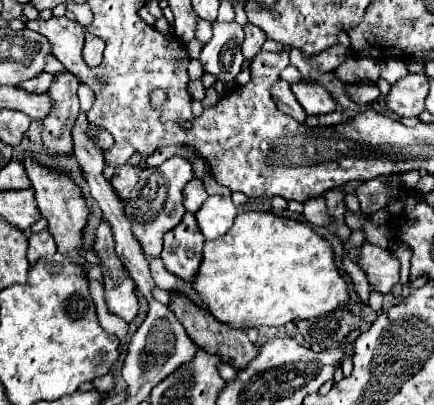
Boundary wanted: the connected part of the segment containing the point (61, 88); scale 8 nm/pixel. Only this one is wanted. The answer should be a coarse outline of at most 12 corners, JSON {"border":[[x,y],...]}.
{"border":[[64,72],[48,90],[52,110],[42,120],[48,156],[72,156],[80,112],[78,78]]}

